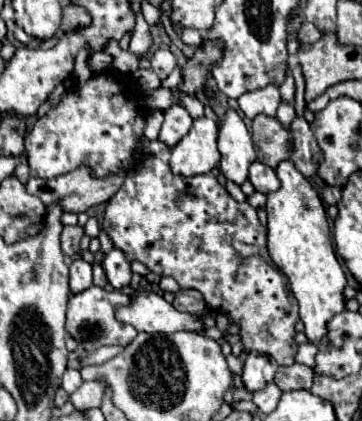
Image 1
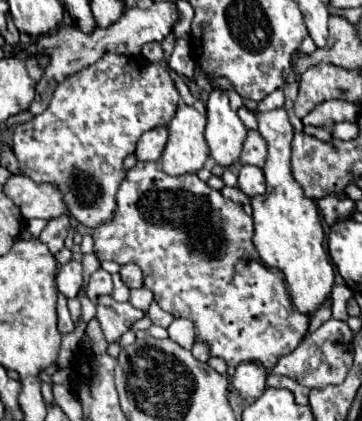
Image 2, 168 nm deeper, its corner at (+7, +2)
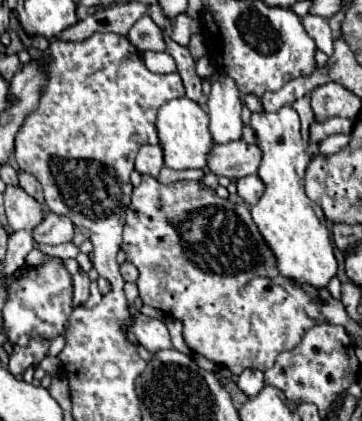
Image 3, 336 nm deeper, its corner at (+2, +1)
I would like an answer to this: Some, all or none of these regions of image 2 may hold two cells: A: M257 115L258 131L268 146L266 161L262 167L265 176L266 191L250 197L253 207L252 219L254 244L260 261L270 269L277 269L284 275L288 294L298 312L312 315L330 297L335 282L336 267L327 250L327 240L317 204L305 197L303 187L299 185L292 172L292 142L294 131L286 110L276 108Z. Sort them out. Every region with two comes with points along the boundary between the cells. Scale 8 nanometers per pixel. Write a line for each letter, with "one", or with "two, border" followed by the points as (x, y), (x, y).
A: one

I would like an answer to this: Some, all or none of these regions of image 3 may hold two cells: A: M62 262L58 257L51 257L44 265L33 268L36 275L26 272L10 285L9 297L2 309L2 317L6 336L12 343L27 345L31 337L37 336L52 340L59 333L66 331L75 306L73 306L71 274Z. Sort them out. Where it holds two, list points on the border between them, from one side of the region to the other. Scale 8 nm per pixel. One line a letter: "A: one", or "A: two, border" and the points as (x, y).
A: one

